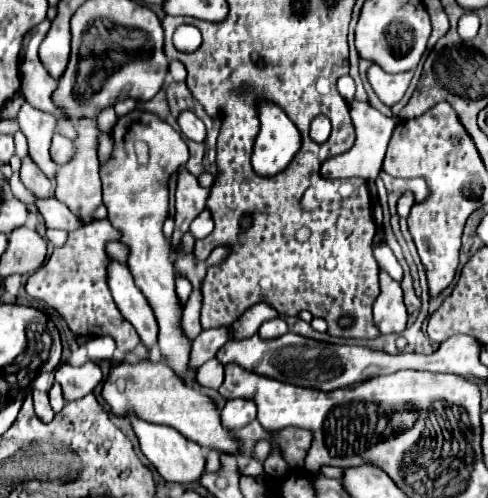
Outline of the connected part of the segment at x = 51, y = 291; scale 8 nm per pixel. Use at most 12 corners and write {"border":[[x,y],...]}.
{"border":[[108,220],[68,232],[26,292],[76,336],[140,344],[106,284]]}

